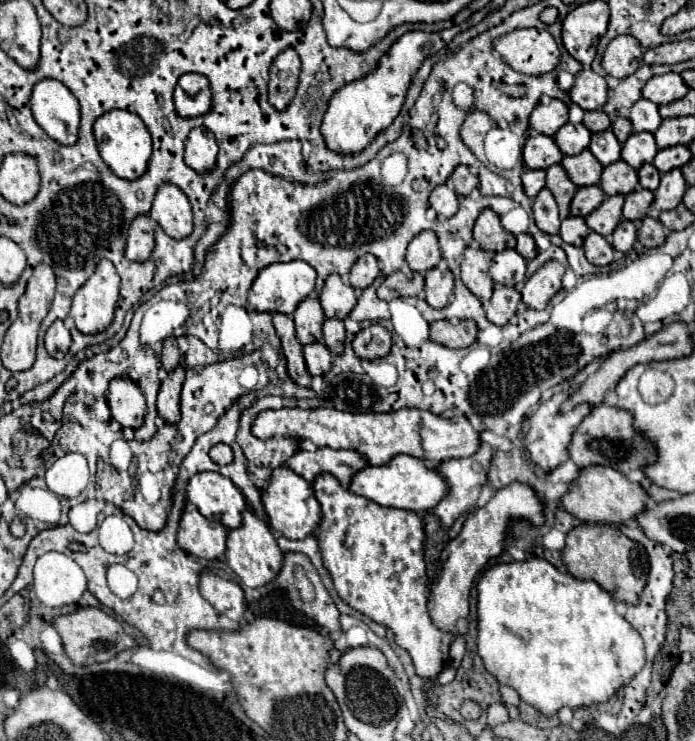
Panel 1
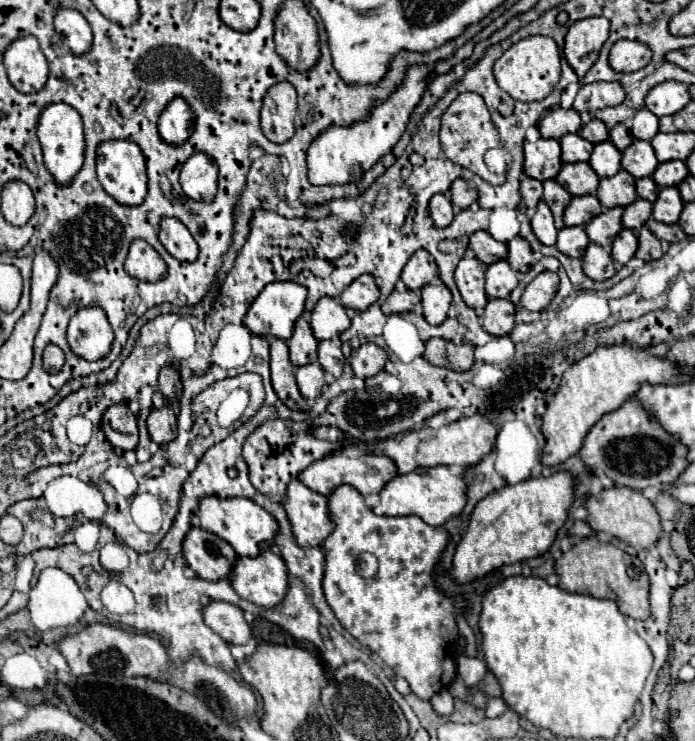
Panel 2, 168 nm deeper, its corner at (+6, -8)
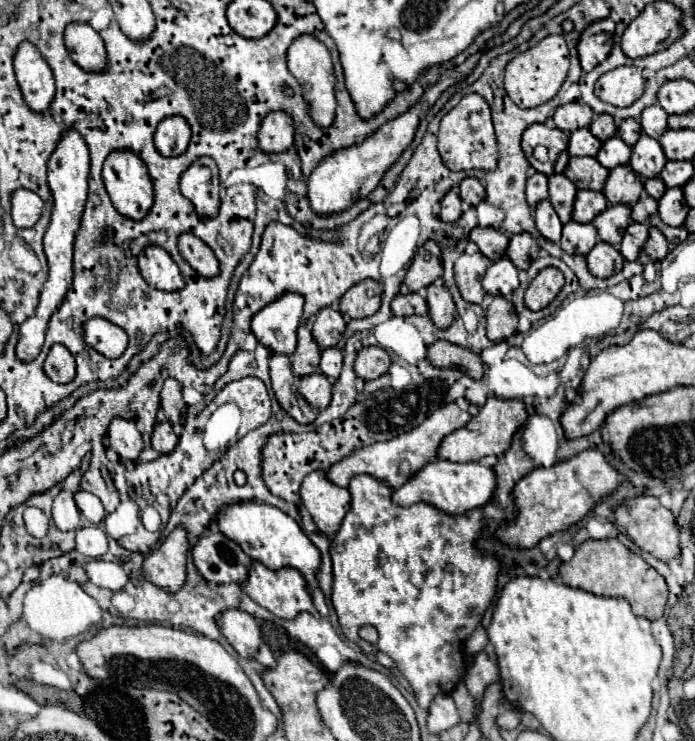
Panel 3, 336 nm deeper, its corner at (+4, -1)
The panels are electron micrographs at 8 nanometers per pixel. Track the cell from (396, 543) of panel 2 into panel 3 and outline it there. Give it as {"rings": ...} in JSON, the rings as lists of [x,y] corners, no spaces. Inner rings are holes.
{"rings":[[[357,475],[357,477],[353,477],[347,489],[351,493],[351,505],[349,505],[349,511],[347,511],[347,515],[345,515],[337,535],[333,537],[331,547],[329,547],[331,561],[333,561],[333,593],[331,593],[331,601],[333,601],[333,607],[337,611],[341,631],[345,633],[347,639],[355,641],[365,653],[383,651],[385,655],[389,655],[397,663],[397,669],[405,675],[405,679],[413,687],[419,707],[423,707],[427,711],[429,703],[433,701],[433,697],[437,693],[441,693],[441,691],[443,693],[451,693],[455,689],[455,685],[463,679],[463,675],[465,675],[463,639],[467,635],[471,635],[475,631],[475,627],[481,623],[481,619],[483,619],[483,615],[485,615],[485,611],[487,611],[487,607],[489,607],[489,603],[491,603],[491,599],[495,595],[499,561],[493,555],[485,557],[477,549],[473,549],[473,541],[481,533],[481,527],[483,527],[483,511],[481,509],[471,509],[465,515],[447,515],[447,513],[443,513],[443,511],[439,511],[439,509],[435,509],[431,505],[425,505],[425,503],[411,505],[411,507],[401,507],[401,505],[395,505],[391,501],[391,489],[381,485],[379,481],[375,481],[371,475]],[[361,625],[373,625],[379,631],[379,641],[375,645],[371,645],[371,643],[367,643],[367,641],[363,641],[359,637],[359,627]]]}

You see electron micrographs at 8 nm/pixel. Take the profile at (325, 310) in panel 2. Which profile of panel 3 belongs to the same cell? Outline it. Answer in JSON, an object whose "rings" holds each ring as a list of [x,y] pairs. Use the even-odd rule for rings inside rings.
{"rings":[[[323,307],[313,321],[313,339],[321,349],[337,345],[343,331],[345,331],[345,315],[333,307]]]}

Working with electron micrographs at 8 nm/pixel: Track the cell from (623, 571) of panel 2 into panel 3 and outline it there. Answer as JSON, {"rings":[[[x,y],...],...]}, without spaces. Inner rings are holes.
{"rings":[[[587,539],[577,549],[571,561],[561,563],[559,575],[565,585],[577,587],[595,595],[603,597],[623,597],[629,601],[633,613],[645,619],[657,619],[663,615],[667,603],[667,585],[647,561],[635,553],[631,553],[621,541],[617,539]]]}

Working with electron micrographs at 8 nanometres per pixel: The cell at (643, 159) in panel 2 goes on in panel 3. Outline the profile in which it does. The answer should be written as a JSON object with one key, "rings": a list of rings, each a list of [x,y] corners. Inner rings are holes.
{"rings":[[[645,133],[639,137],[639,141],[633,145],[629,165],[641,179],[651,179],[657,177],[667,163],[667,157],[659,145],[657,139],[647,137]]]}

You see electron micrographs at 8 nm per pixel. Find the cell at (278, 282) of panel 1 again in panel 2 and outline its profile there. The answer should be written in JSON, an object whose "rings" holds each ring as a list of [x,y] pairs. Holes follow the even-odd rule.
{"rings":[[[273,282],[251,304],[243,324],[255,336],[289,340],[295,320],[303,314],[307,288],[295,282]]]}

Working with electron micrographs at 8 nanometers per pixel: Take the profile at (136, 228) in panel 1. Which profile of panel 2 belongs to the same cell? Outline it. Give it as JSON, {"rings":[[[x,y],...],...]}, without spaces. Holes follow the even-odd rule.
{"rings":[[[135,240],[129,248],[129,256],[125,260],[125,270],[129,276],[145,282],[157,282],[167,272],[167,264],[161,260],[161,256],[145,242]]]}

